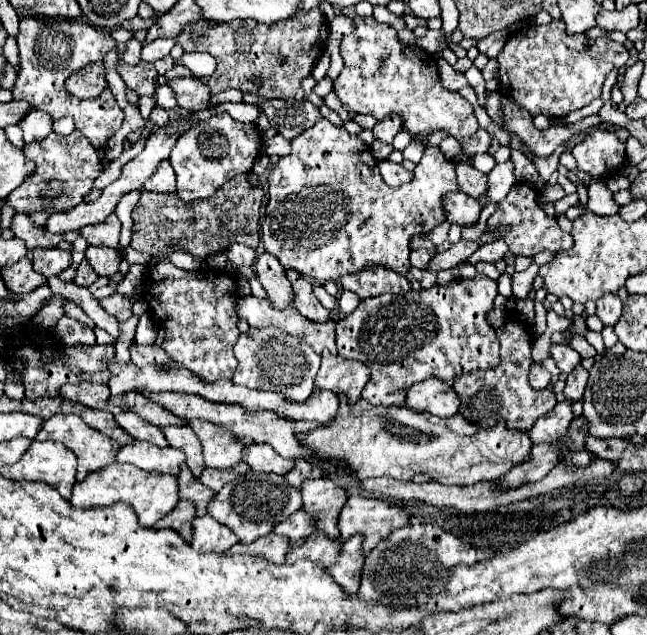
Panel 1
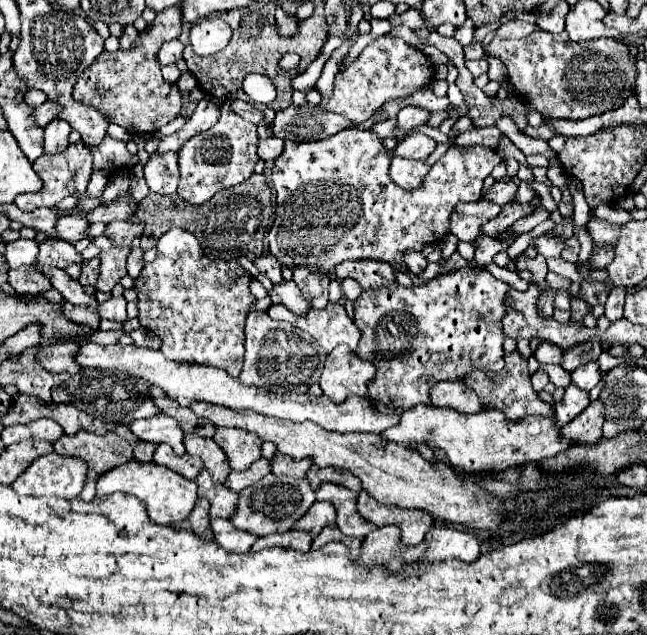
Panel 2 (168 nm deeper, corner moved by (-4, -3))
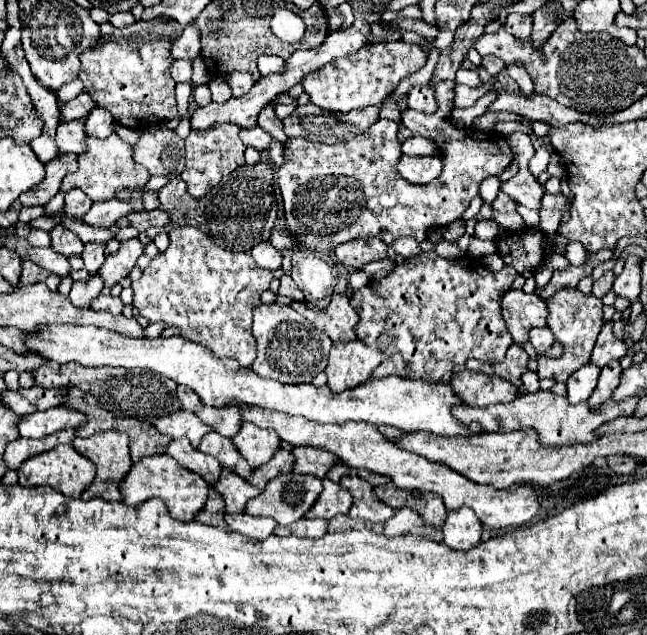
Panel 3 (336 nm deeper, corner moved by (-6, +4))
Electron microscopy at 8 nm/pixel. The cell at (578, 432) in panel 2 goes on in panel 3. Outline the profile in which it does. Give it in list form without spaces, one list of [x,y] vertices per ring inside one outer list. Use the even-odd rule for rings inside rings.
[[[616,361],[616,363],[610,363],[610,365],[606,365],[606,367],[602,367],[602,371],[600,371],[600,379],[598,379],[598,385],[596,385],[592,397],[588,399],[588,407],[596,409],[596,407],[604,405],[604,403],[610,399],[610,395],[612,395],[614,389],[618,387],[620,371],[622,371],[622,367],[620,367],[618,361]]]

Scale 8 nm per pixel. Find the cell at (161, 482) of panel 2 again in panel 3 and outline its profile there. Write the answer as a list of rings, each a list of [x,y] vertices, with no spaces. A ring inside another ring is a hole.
[[[166,453],[164,455],[152,455],[148,459],[134,463],[118,487],[120,487],[124,503],[130,503],[130,505],[138,505],[150,497],[160,497],[166,503],[168,513],[180,521],[192,521],[194,515],[204,507],[208,491],[210,491],[208,483],[204,483],[204,479],[200,475],[180,467],[178,461],[168,457]]]

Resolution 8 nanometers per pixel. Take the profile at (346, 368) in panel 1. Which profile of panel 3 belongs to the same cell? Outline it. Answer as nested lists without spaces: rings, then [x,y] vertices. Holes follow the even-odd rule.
[[[336,341],[328,355],[328,387],[334,393],[358,387],[382,363],[382,351],[356,341]]]

